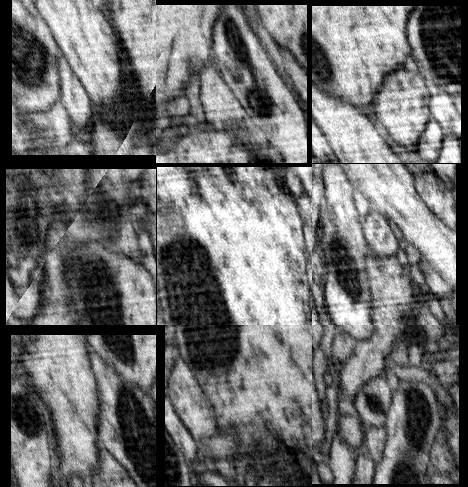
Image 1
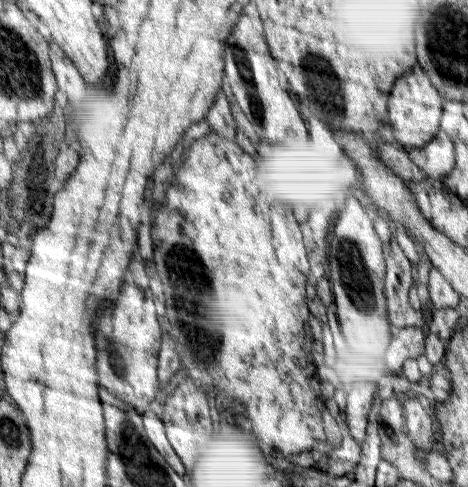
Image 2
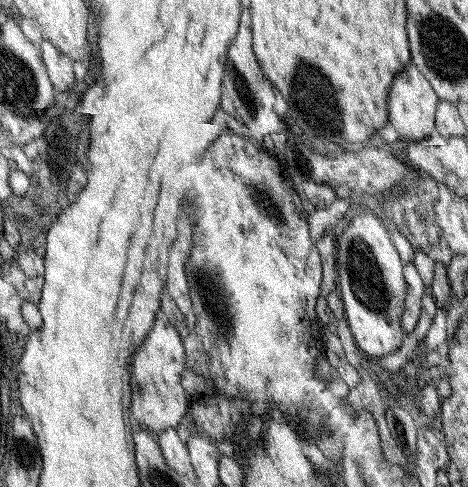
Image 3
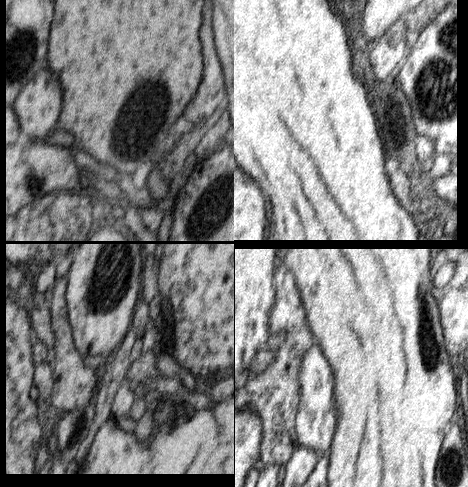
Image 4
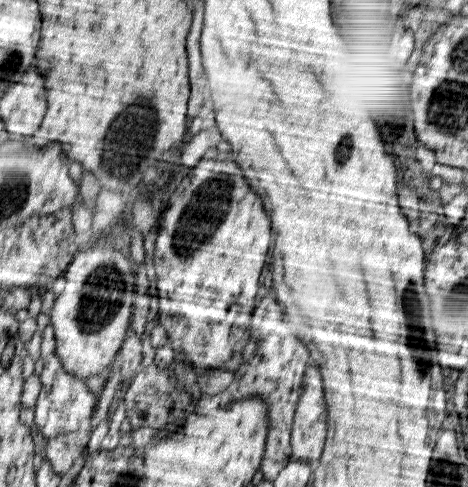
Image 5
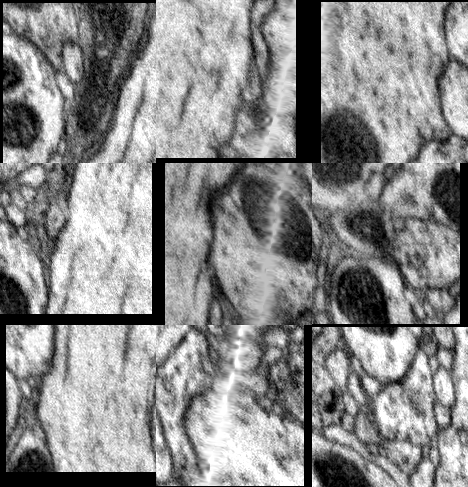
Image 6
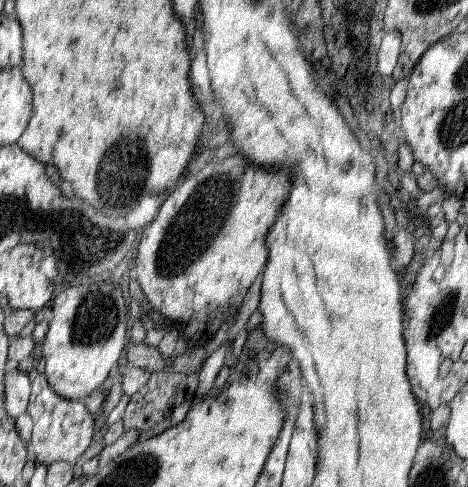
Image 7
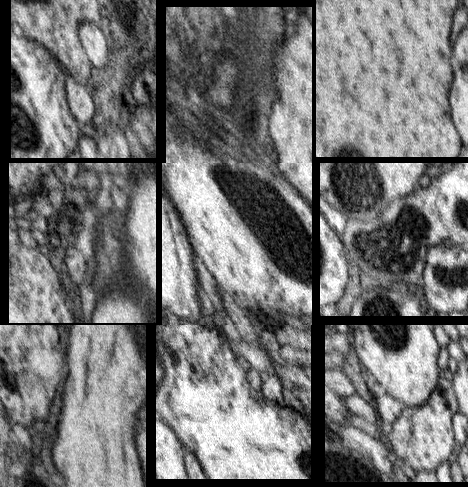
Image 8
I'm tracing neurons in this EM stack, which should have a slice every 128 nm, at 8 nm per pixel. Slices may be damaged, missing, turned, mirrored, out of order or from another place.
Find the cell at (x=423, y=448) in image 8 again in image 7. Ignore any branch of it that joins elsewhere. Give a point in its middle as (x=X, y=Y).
(x=62, y=430)

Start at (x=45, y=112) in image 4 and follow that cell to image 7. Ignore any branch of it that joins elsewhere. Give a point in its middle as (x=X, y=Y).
(x=5, y=97)

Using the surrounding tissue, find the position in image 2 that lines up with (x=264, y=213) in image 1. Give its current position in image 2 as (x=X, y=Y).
(x=257, y=217)

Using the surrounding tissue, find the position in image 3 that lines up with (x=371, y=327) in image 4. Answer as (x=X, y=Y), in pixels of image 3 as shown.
(x=109, y=327)

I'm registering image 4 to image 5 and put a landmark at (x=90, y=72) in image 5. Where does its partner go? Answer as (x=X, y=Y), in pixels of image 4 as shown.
(x=96, y=69)

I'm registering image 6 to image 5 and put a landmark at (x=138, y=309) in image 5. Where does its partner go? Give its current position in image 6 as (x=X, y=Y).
(x=322, y=300)

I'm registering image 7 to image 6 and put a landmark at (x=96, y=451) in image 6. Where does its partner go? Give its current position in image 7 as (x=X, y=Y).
(x=375, y=459)

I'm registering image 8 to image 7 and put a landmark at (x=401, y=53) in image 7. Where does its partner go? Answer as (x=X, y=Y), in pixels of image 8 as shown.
(x=77, y=48)

